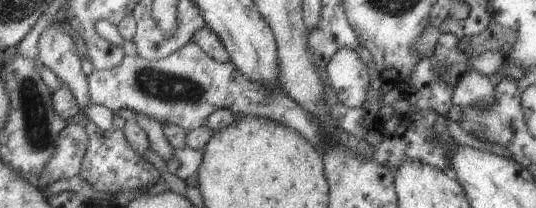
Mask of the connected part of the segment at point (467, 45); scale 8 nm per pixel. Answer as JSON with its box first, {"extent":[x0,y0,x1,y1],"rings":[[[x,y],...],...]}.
{"extent":[459,19,517,58],"rings":[[[492,19],[488,28],[479,35],[459,39],[459,48],[468,58],[488,52],[488,50],[501,51],[506,58],[516,42],[517,36],[516,29],[501,25],[496,19]]]}

